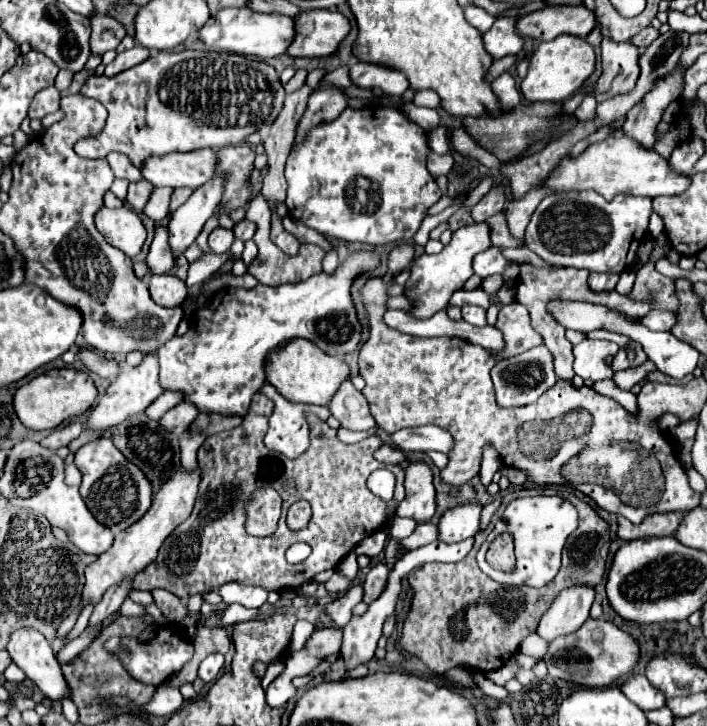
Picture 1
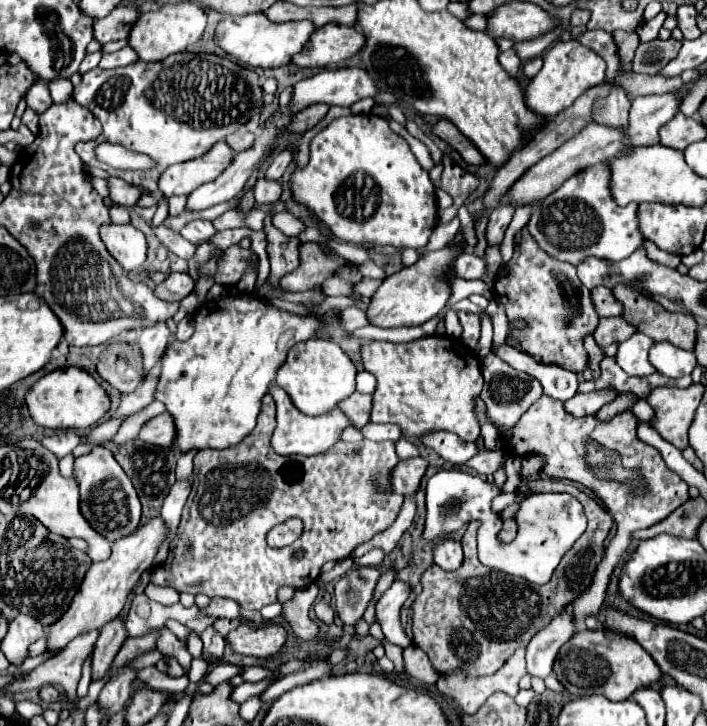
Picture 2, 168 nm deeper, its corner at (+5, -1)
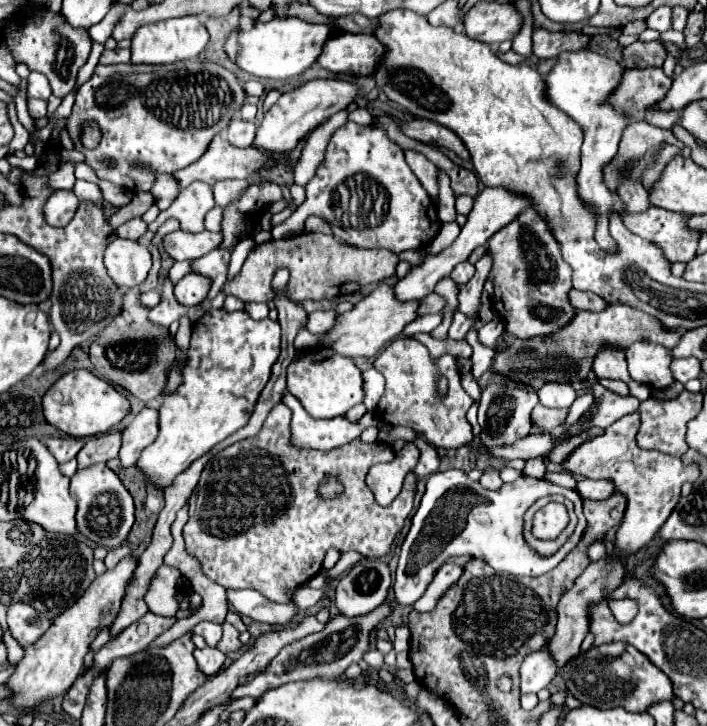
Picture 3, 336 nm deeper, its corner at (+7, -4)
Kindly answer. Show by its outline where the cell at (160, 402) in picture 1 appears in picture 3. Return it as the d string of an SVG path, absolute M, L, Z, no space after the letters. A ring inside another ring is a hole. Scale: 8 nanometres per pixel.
M106 432L96 434L86 440L84 448L78 452L78 468L96 464L96 462L108 462L110 458L116 458L122 446L122 432Z

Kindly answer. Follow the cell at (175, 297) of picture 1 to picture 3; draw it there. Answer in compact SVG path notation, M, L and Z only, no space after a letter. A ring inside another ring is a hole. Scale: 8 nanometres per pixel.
M186 274L176 286L174 286L174 298L180 306L196 306L204 302L210 288L210 280L200 274Z

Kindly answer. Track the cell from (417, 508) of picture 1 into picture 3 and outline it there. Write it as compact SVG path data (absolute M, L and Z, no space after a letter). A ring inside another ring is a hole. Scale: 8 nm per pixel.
M408 442L392 462L386 464L376 464L368 470L366 474L366 484L372 490L376 502L380 506L388 506L402 490L404 478L414 470L418 464L418 448Z

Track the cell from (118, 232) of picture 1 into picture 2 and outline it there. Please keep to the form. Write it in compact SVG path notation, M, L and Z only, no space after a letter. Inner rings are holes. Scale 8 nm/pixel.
M104 225L100 229L102 241L110 255L122 265L126 273L136 271L146 261L146 237L132 225Z

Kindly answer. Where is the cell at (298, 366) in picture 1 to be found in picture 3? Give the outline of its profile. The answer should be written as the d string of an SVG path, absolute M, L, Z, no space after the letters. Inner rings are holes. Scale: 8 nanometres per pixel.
M308 348L298 352L288 366L288 392L302 402L302 406L312 418L344 416L352 406L360 404L364 398L362 372L350 358L330 348L322 350Z

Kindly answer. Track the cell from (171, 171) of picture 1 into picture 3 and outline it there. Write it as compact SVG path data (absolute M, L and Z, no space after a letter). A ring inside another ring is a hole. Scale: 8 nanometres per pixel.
M216 136L212 140L212 146L208 148L208 154L196 162L196 166L188 166L188 170L178 170L174 178L180 184L180 190L190 186L194 180L202 180L210 186L214 186L220 180L230 178L248 178L258 168L268 162L266 154L260 154L256 148L236 148L222 136Z

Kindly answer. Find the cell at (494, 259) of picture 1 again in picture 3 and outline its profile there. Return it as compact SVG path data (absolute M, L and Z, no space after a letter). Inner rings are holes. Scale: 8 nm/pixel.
M466 260L466 262L460 262L460 266L456 266L450 274L450 278L456 282L456 284L466 284L470 278L474 276L474 266Z

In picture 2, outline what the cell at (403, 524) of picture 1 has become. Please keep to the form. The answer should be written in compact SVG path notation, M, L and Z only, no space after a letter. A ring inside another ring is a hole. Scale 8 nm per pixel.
M373 549L371 552L366 553L362 557L356 558L351 556L354 565L359 566L375 566L380 564L384 558L385 554L380 549Z

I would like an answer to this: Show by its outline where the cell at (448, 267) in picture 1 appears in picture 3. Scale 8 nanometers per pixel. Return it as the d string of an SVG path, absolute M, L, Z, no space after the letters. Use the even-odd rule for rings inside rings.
M382 282L374 292L370 292L350 312L340 314L340 322L336 322L336 330L330 330L320 346L328 346L344 356L350 356L350 358L376 356L390 340L398 338L402 334L402 330L420 316L418 308L420 308L420 302L398 300L394 294L394 288Z

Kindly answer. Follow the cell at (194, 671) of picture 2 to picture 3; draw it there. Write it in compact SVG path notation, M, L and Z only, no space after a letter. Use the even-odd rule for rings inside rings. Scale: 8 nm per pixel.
M204 648L204 650L194 650L194 658L198 664L198 670L206 676L212 676L218 672L218 668L222 668L226 656L218 650L218 648Z

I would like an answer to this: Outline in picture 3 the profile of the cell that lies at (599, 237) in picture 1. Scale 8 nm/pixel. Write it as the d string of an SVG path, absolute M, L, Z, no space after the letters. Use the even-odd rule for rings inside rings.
M574 50L574 52L562 52L556 58L556 64L546 76L546 98L552 106L568 114L582 130L584 130L584 140L581 146L581 166L580 172L576 174L576 192L578 198L584 198L588 208L594 208L594 218L596 218L596 232L594 238L598 246L608 252L616 254L616 240L608 232L608 220L612 212L624 214L624 202L620 200L618 194L612 194L608 184L604 182L604 166L612 162L612 158L618 152L618 142L622 136L622 130L626 128L626 118L618 114L610 104L606 104L606 98L610 92L618 86L622 76L622 66L602 54L596 54L592 50Z

